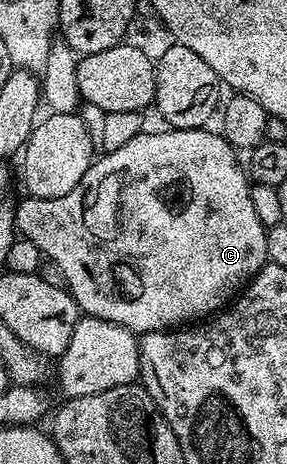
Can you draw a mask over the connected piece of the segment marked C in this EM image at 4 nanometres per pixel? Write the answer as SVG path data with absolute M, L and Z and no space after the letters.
M160 128L154 134L142 132L135 140L127 140L123 148L102 153L94 161L87 172L67 192L67 196L58 198L22 197L22 202L16 203L17 232L22 239L31 241L41 250L48 261L56 264L62 272L64 287L75 300L78 311L82 315L99 320L114 322L125 326L138 335L149 334L153 330L172 330L208 319L222 308L230 305L233 299L245 289L250 278L255 277L267 261L266 226L259 220L255 207L251 205L251 182L239 161L238 151L216 129L202 128L199 130L175 130Z

